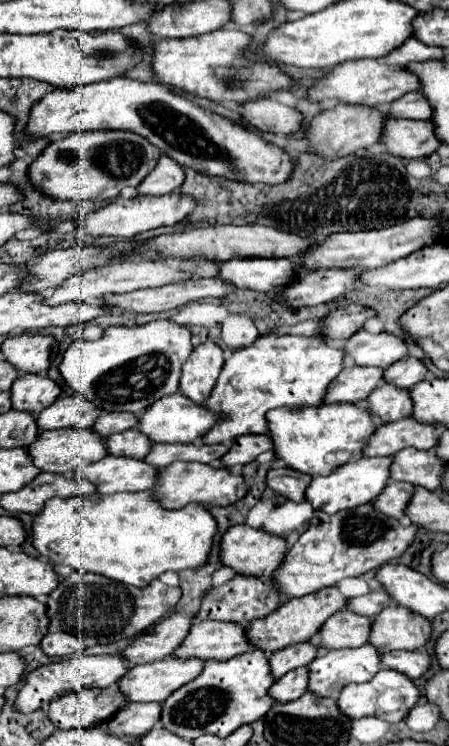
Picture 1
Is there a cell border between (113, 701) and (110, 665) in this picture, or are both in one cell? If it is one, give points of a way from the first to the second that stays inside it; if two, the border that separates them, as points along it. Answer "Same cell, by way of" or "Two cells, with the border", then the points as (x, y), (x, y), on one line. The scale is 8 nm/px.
Two cells, with the border (45, 712), (48, 710), (51, 702), (71, 692), (80, 692), (87, 688), (108, 688), (116, 685)

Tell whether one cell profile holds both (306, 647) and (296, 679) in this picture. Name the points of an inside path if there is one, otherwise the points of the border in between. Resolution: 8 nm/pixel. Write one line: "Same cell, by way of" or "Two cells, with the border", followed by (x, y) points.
Two cells, with the border (276, 679), (281, 678), (281, 676), (284, 676), (285, 674), (287, 674), (287, 672), (290, 672), (295, 668), (300, 668), (303, 666), (308, 667)

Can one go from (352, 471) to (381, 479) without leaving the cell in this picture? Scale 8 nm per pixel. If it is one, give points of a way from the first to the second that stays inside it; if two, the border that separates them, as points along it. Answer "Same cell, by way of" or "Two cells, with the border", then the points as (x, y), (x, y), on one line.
Same cell, by way of (367, 477)

